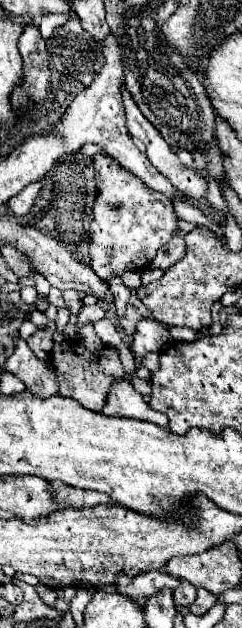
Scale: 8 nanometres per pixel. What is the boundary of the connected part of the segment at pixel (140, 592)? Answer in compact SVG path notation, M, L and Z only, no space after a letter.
M143 571L135 577L117 573L113 589L127 595L127 597L139 599L139 603L141 603L153 595L159 595L163 589L175 591L179 585L181 585L179 579L175 579L163 571Z

